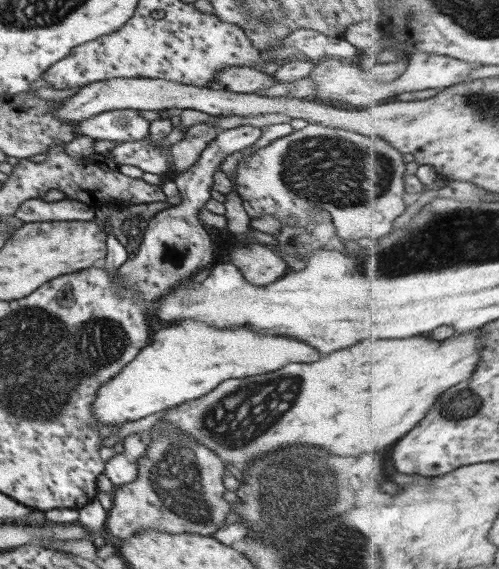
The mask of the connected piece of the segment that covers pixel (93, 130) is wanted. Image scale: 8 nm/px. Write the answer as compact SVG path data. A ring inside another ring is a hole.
M113 110L100 113L75 126L77 134L95 140L132 142L142 140L149 134L150 122L138 110Z

